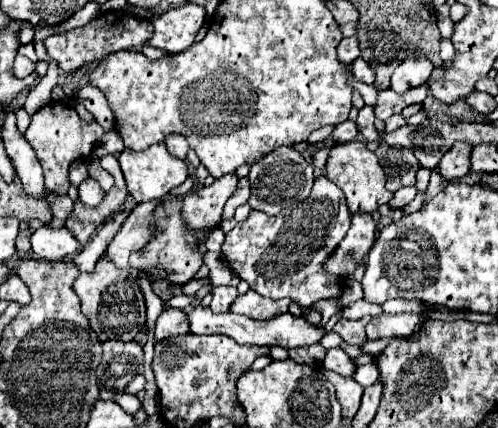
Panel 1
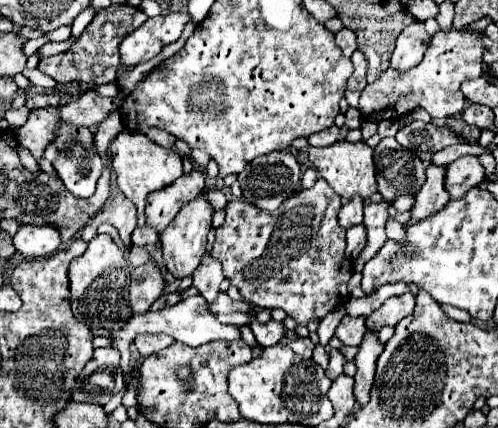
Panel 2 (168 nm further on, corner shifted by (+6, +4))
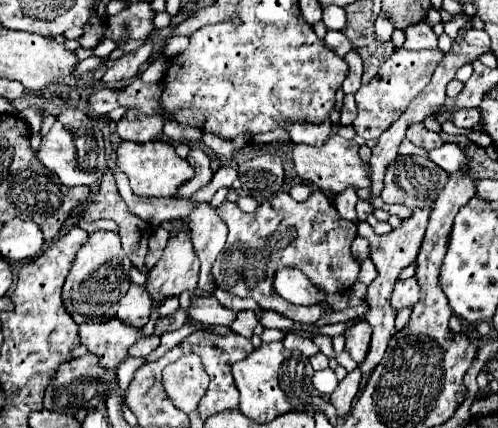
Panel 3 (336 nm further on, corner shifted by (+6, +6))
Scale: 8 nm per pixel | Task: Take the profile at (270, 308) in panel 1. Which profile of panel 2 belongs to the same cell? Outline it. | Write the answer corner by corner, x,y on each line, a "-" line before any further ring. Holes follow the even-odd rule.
220,292
214,304
210,304
210,312
224,324
250,324
256,308
252,304
246,304
246,300
232,300
226,292

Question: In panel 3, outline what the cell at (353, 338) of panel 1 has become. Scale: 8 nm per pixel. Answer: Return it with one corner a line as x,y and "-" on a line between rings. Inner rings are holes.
358,322
346,330
346,352
354,358
354,362
364,362
370,346
372,328
368,322

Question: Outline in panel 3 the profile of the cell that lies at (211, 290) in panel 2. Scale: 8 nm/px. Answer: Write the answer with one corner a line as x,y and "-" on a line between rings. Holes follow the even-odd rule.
198,204
188,216
186,224
192,234
192,246
200,260
200,290
214,290
212,262
222,252
228,236
228,226
220,220
210,204

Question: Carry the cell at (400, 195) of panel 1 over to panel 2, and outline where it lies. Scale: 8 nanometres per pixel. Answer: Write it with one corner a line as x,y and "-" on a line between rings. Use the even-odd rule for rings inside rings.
382,200
378,204
364,206
364,226
368,230
368,244
360,252
360,256
356,258
356,272
360,272
362,270
362,264
368,258
372,258
378,252
378,248
386,242
384,224
388,220
388,208
390,208
390,202
386,202
386,200

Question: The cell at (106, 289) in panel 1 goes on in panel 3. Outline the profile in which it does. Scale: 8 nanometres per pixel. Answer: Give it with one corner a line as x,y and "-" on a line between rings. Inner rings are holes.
98,230
88,236
88,242
78,250
70,274
62,286
62,302
76,324
106,322
116,314
118,300
130,286
130,262
122,252
120,236
116,232

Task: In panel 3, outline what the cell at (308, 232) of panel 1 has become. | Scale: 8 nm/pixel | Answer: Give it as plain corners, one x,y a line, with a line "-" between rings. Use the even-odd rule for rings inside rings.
314,190
304,202
296,202
290,194
280,192
258,206
254,214
246,214
236,202
226,200
218,206
218,214
228,224
230,236
212,264
214,282
234,296
256,300
264,310
274,310
300,324
314,324
324,314
320,306
294,306
274,292
274,274
282,266
302,270
326,292
346,292
358,278
360,264
350,254
350,244
356,238
356,224
342,220
330,196
322,190

